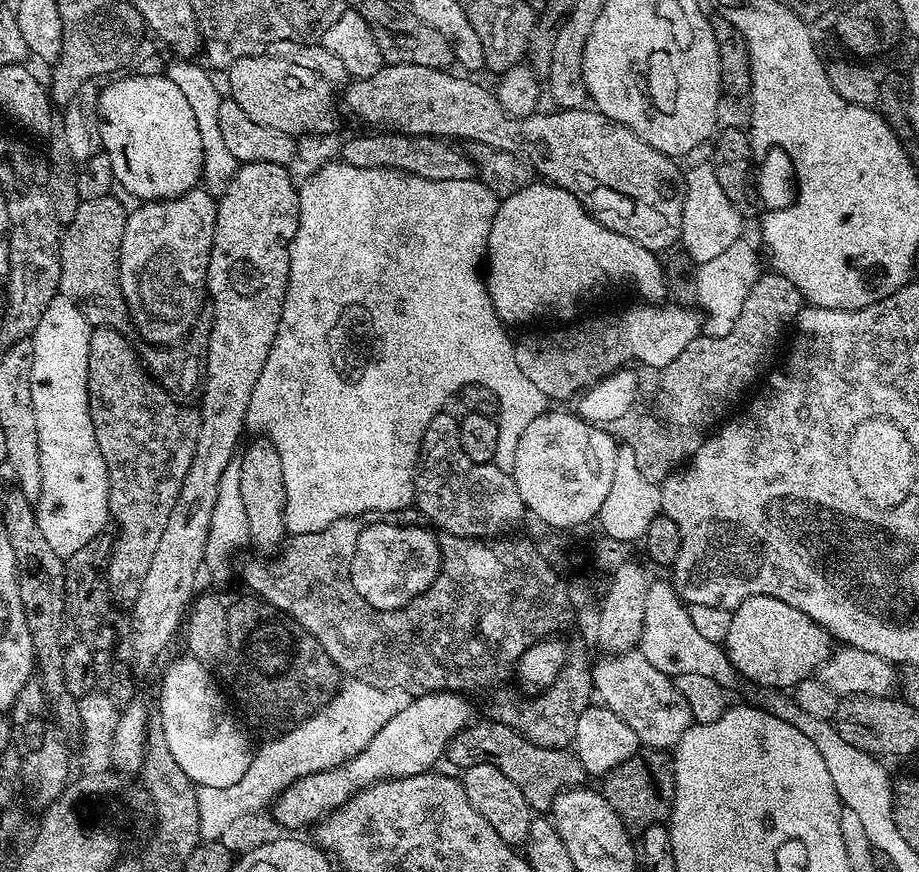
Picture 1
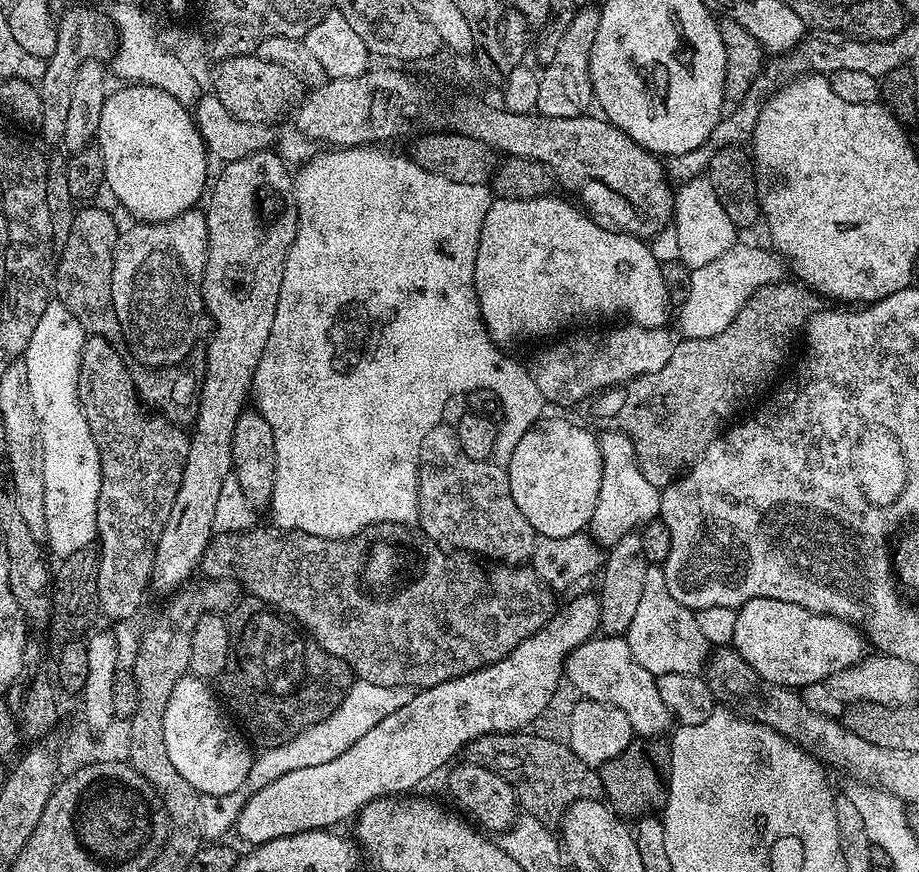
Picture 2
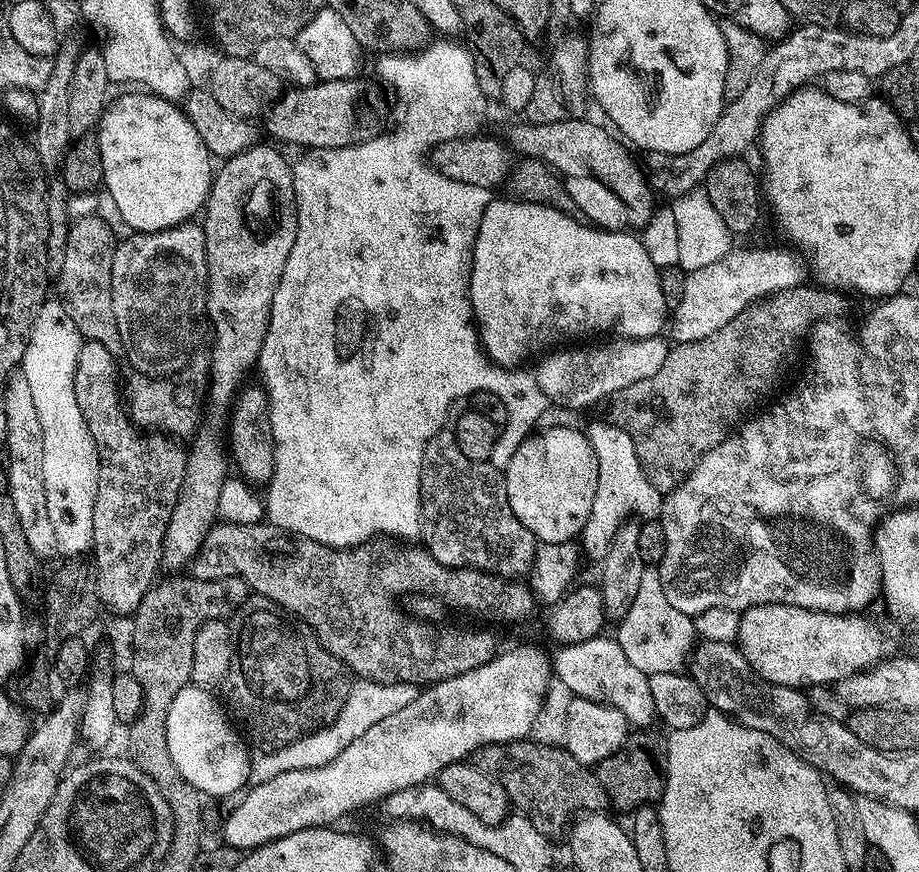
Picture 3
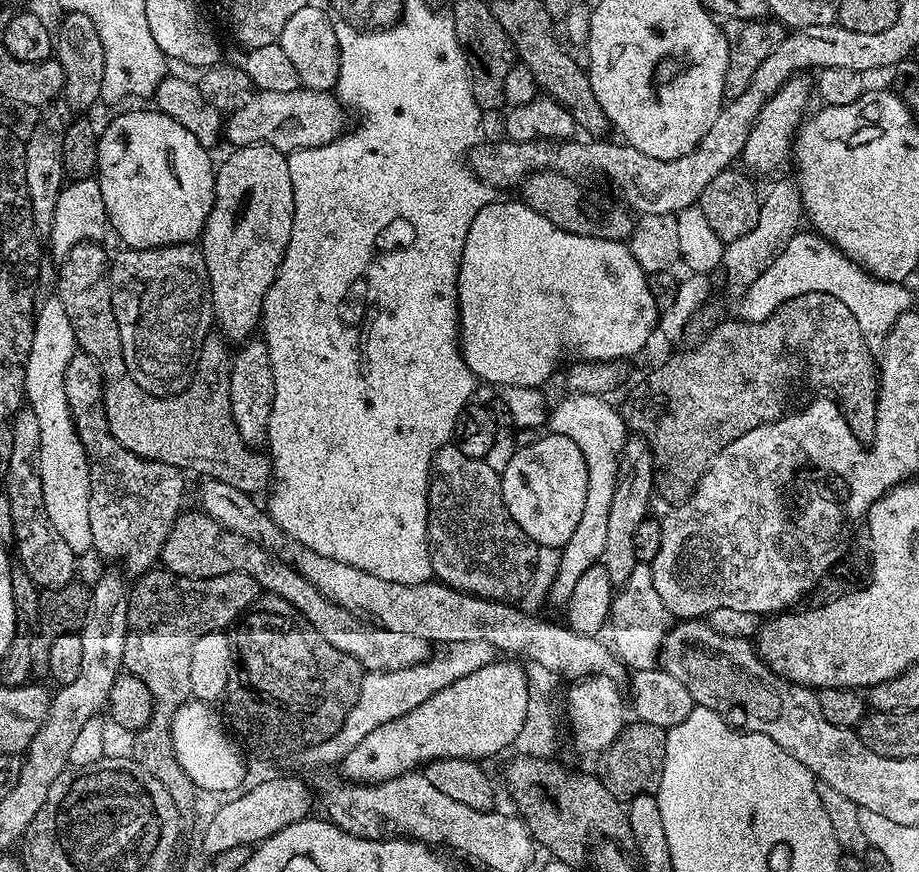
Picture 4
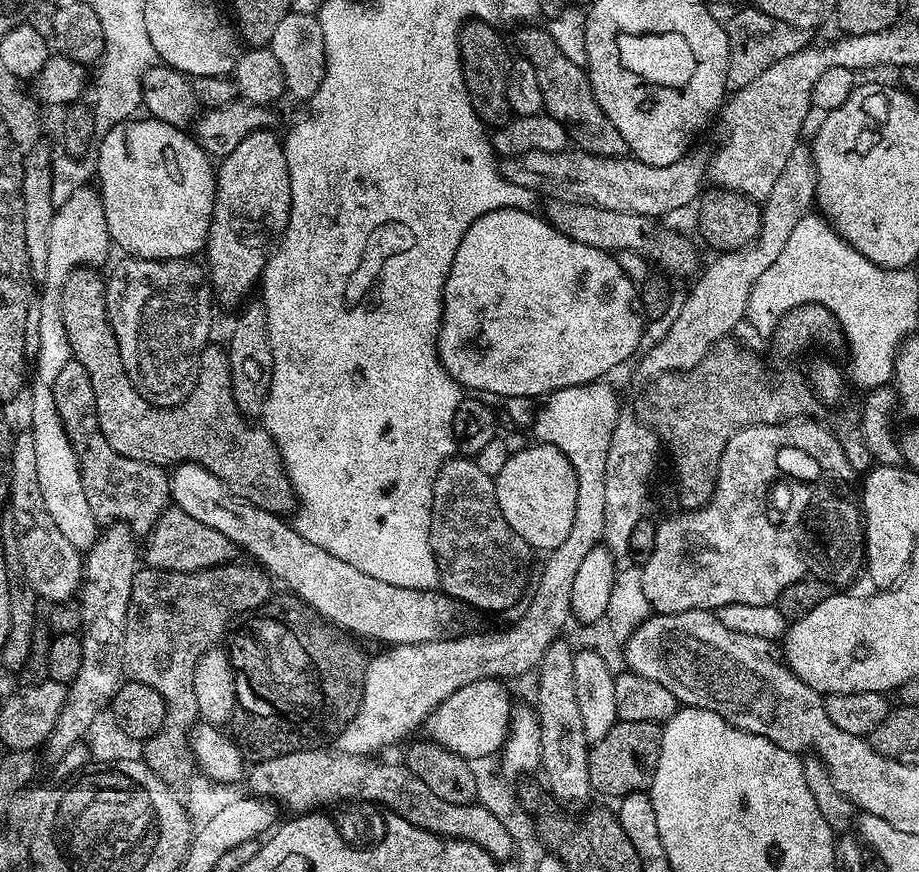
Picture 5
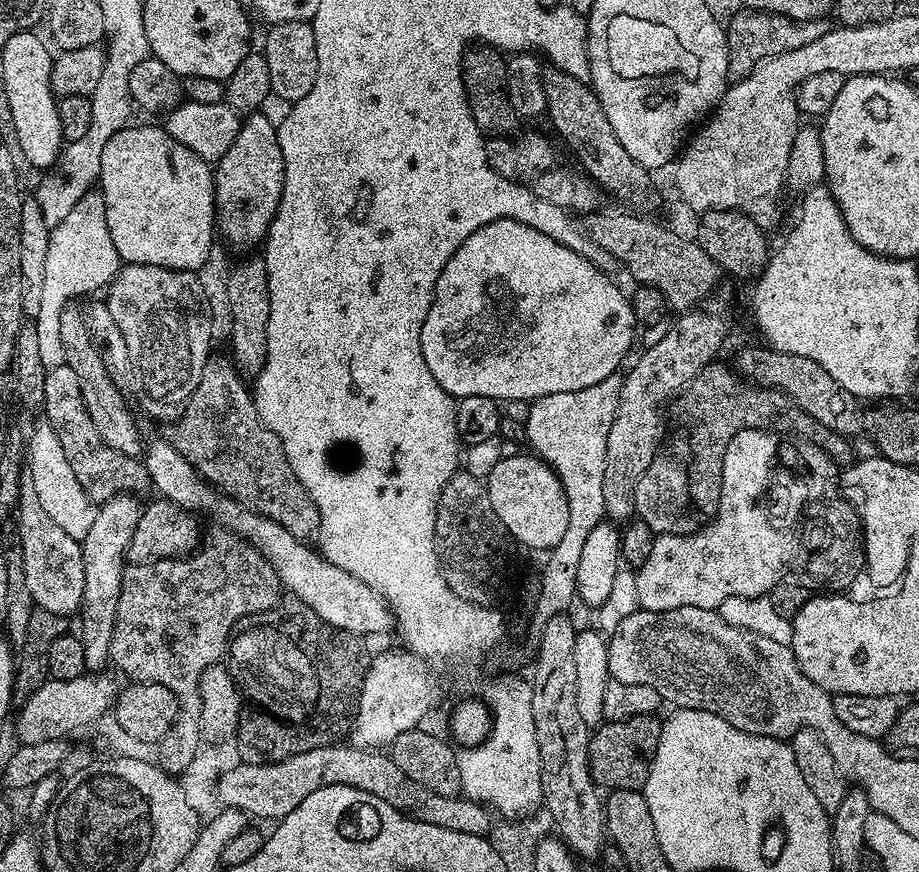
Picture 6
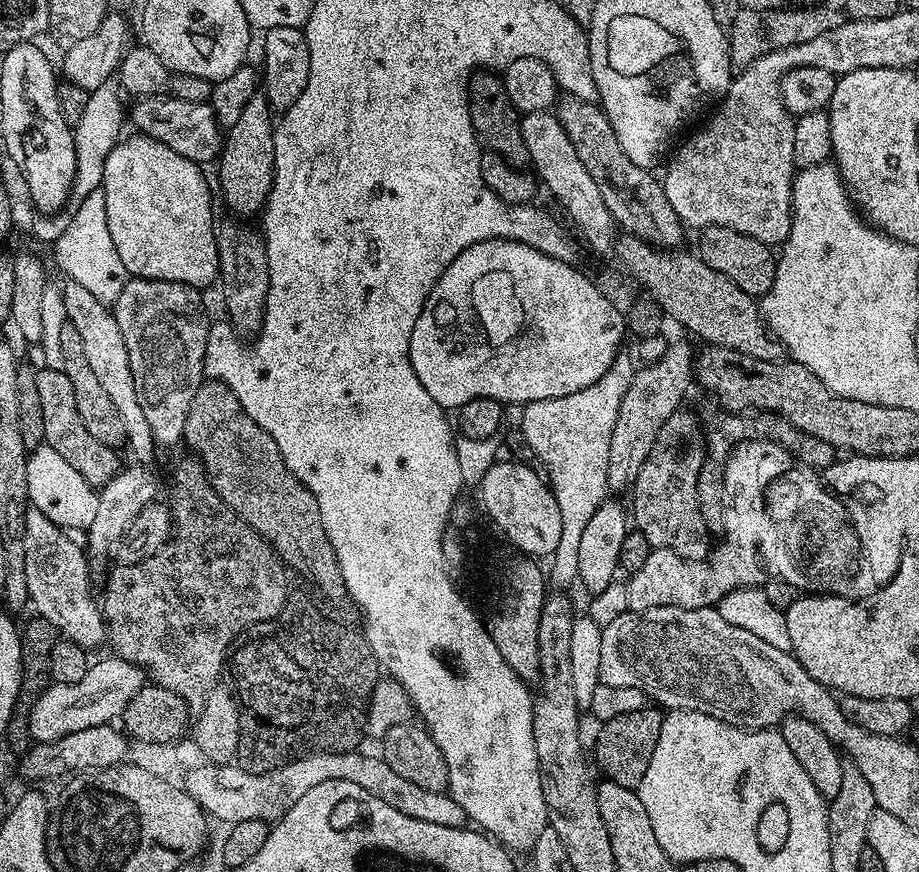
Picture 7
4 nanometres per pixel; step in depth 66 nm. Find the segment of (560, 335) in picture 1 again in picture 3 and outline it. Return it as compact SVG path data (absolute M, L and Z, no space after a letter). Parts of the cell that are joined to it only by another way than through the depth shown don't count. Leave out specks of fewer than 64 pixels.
M651 336L650 338L646 338L645 340L621 340L617 339L616 344L604 344L608 342L600 342L597 348L580 348L584 346L564 346L559 350L551 351L548 354L548 358L541 364L540 369L535 369L534 375L536 377L536 381L538 382L538 386L542 386L542 394L546 394L546 398L553 405L556 404L560 408L588 408L591 404L600 404L605 399L605 392L612 392L617 390L617 388L622 388L626 384L631 384L634 380L639 380L643 376L648 376L648 373L652 373L654 371L659 370L662 366L662 362L666 362L666 354L668 353L669 345L667 343L663 344L663 339L657 338L655 336Z

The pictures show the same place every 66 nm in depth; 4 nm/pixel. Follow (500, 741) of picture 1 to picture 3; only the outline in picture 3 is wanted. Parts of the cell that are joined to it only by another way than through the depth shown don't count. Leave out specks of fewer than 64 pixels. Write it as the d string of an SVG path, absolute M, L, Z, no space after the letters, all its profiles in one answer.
M525 738L516 741L510 741L508 744L494 744L486 748L480 749L478 753L479 759L482 758L482 767L485 772L488 772L494 779L502 784L503 790L508 795L511 807L515 809L517 813L523 813L527 818L542 832L542 834L549 838L556 838L569 831L570 825L577 819L578 814L596 814L601 810L607 809L609 807L608 795L606 790L602 786L602 782L598 777L596 777L595 771L589 765L578 762L578 758L574 758L568 752L568 749L563 746L553 746L550 743L539 743L532 738Z

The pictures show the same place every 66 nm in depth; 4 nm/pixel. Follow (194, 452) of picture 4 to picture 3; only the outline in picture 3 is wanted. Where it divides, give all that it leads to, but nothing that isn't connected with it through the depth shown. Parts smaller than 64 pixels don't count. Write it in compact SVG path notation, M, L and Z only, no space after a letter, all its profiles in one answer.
M86 214L76 218L68 237L64 240L64 257L60 260L60 293L58 299L66 314L74 318L84 340L100 342L110 353L121 351L118 326L114 322L112 301L112 267L117 237L112 237L112 228L100 216Z

